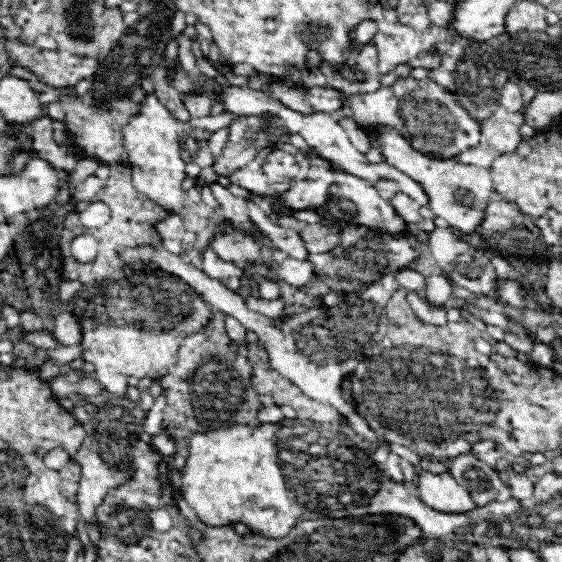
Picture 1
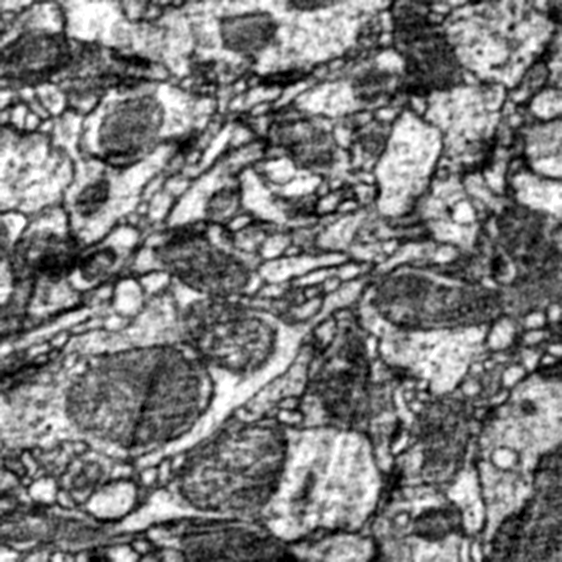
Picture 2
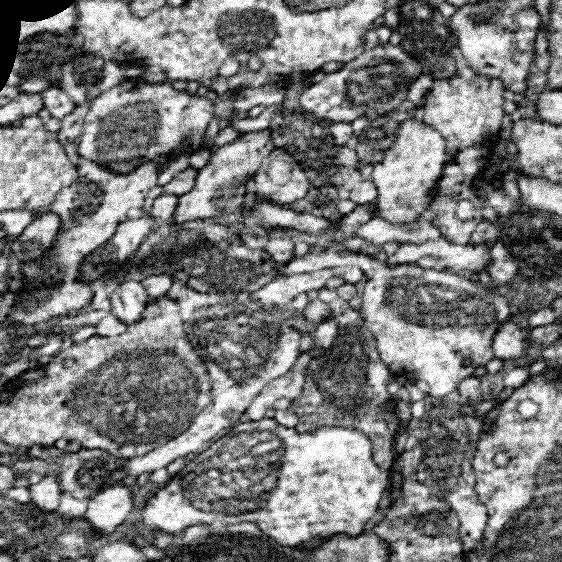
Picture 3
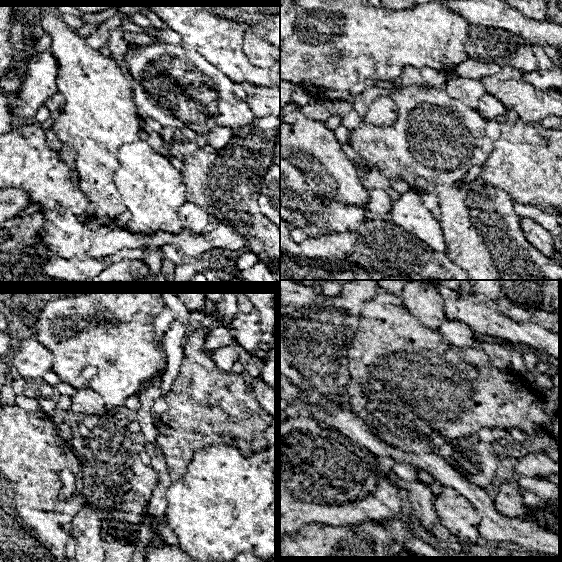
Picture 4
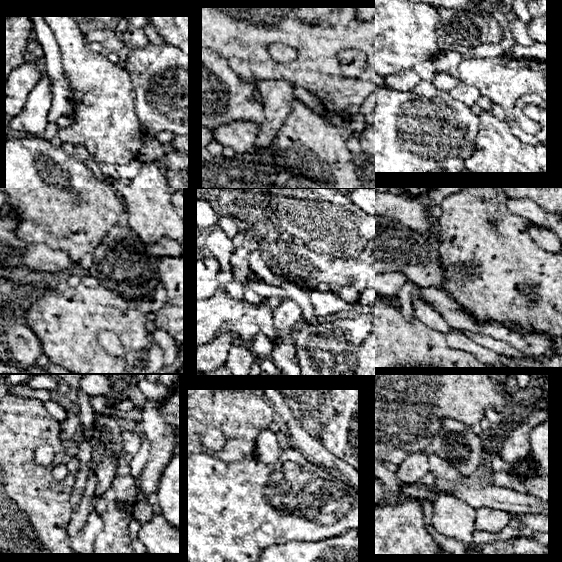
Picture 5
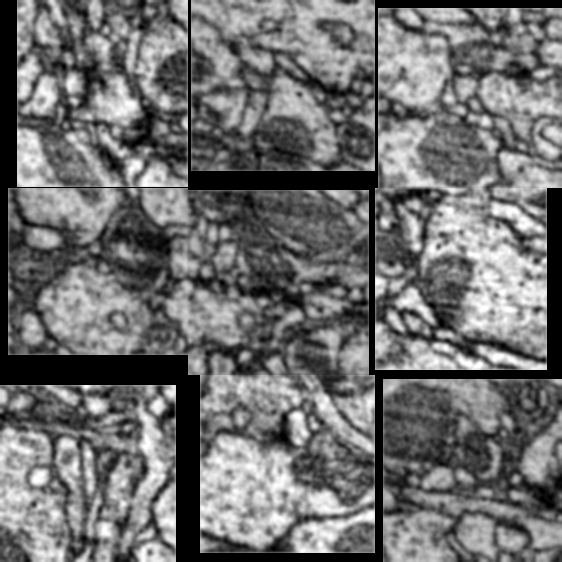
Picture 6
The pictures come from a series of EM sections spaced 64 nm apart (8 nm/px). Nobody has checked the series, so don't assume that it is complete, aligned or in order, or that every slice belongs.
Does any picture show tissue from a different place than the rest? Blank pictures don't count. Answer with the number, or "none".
none

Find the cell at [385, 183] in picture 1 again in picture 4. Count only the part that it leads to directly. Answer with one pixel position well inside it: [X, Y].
[372, 179]

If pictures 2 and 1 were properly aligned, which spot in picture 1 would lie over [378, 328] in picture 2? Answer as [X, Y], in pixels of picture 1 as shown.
[183, 328]

